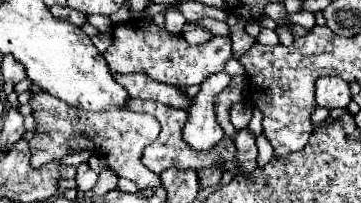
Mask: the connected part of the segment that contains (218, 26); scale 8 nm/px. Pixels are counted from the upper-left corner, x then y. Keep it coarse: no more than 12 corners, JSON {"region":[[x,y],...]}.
{"region":[[200,20],[214,36],[230,36],[230,26],[218,20]]}

